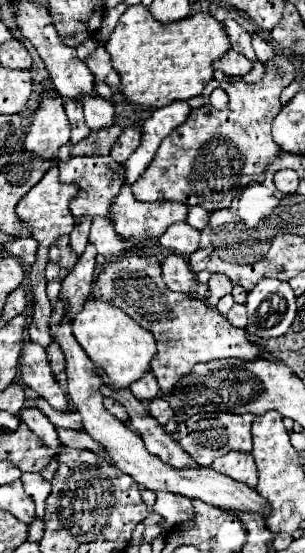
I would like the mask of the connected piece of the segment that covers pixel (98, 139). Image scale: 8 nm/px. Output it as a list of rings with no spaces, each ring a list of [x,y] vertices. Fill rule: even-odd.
[[[115,124],[109,126],[109,128],[101,128],[97,132],[91,132],[79,144],[65,144],[65,146],[61,146],[57,156],[59,156],[59,160],[65,160],[65,158],[71,158],[71,156],[108,155],[121,132],[123,130],[119,126],[115,126]]]

